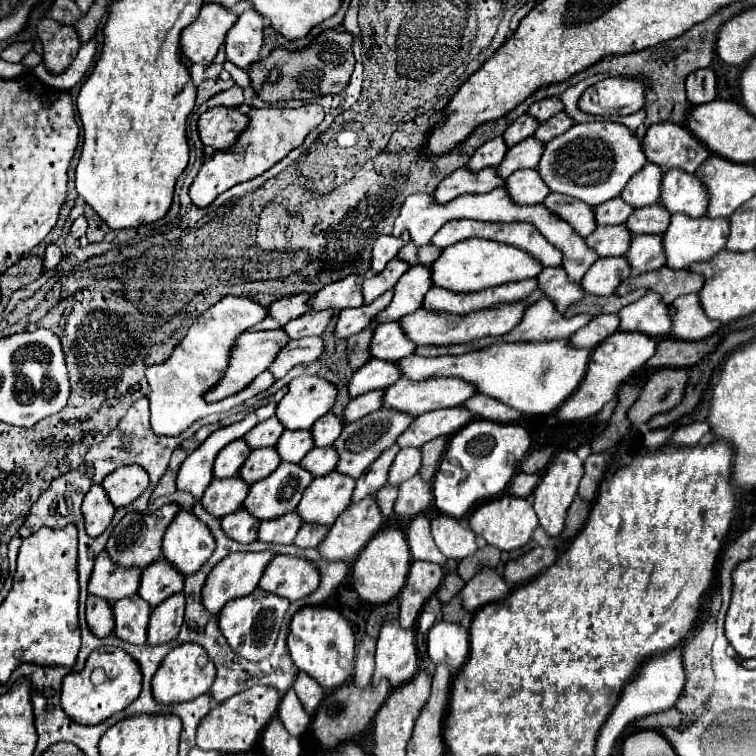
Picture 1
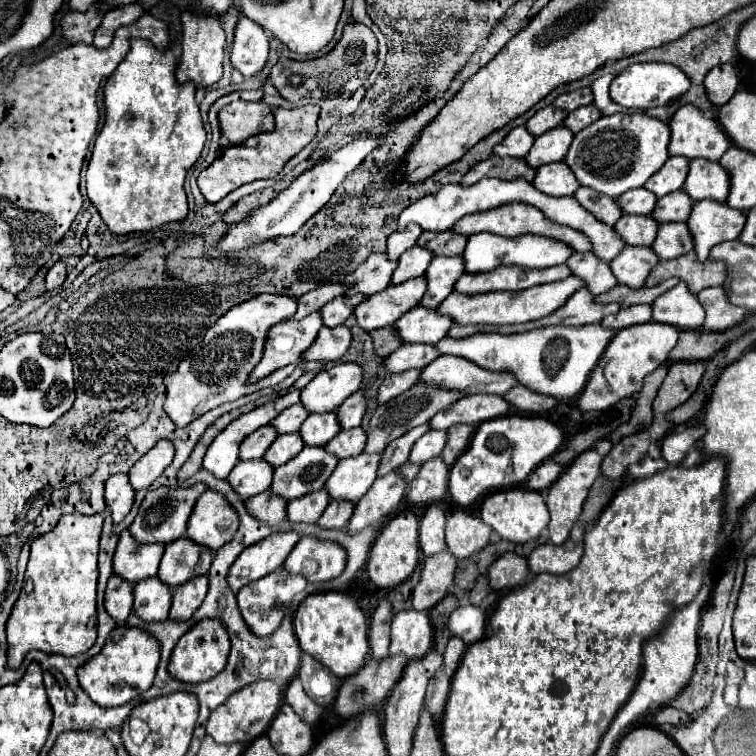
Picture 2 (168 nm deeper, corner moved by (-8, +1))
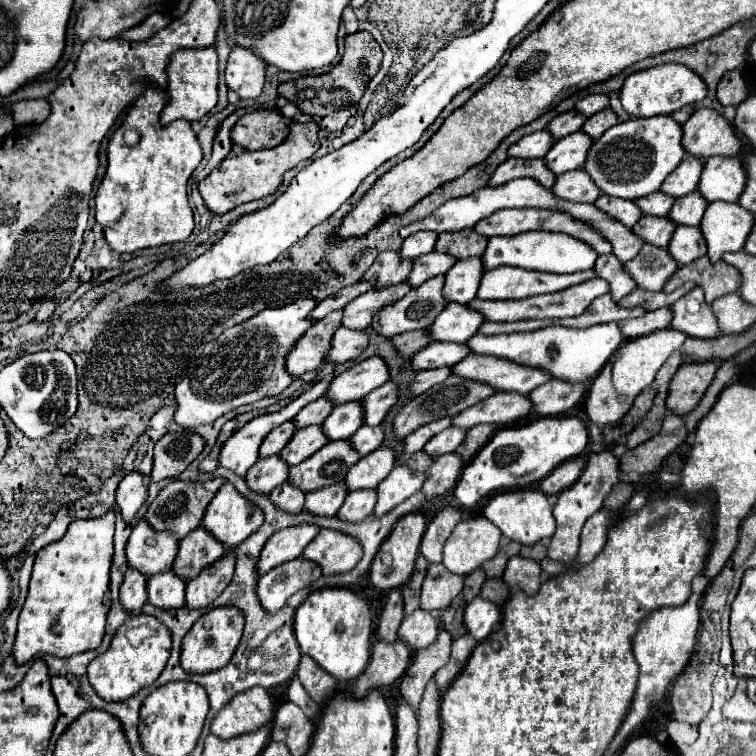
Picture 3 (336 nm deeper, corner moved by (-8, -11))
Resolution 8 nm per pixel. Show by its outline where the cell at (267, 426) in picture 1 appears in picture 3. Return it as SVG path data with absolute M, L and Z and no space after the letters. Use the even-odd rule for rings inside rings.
M322 396L316 402L310 402L308 406L304 406L304 410L300 414L296 414L296 418L292 422L296 424L296 430L300 430L306 426L322 424L330 412L332 412L332 404Z

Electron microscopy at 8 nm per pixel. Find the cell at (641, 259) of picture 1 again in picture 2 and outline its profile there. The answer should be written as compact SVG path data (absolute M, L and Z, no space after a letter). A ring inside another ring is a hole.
M664 222L660 224L658 236L652 244L654 252L660 256L660 260L678 258L690 250L694 250L694 240L688 230L686 222Z

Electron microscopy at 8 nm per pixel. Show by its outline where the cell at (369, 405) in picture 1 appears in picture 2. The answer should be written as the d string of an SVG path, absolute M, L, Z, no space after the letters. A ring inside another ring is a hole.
M406 370L400 374L388 376L378 390L378 400L384 404L384 402L400 396L402 392L406 392L410 386L414 386L420 380L420 372L422 370Z

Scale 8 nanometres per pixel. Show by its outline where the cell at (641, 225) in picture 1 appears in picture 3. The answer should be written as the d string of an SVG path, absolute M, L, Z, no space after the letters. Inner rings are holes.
M692 192L688 196L676 198L674 206L668 212L668 218L674 224L686 224L686 226L698 226L702 220L702 214L706 210L708 202L700 196L700 192Z

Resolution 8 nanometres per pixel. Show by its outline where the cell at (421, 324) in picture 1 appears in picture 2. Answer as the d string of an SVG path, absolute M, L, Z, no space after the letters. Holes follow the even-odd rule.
M570 276L560 282L550 282L542 286L532 286L528 290L520 292L490 292L490 294L460 294L452 292L438 310L444 314L450 314L460 324L516 324L516 322L528 322L538 320L548 314L552 314L556 308L564 306L566 300L584 286L584 280L578 276Z

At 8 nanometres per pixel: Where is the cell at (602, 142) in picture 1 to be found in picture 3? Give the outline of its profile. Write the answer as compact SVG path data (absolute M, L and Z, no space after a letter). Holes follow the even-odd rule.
M670 116L620 122L608 128L598 140L592 142L582 170L586 170L592 176L594 184L604 194L624 200L636 200L640 196L658 192L664 178L680 164L680 160L686 154L680 140L682 126Z

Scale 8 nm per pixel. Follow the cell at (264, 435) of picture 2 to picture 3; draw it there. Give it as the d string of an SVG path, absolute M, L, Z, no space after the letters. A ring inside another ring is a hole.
M284 422L282 426L274 428L262 442L260 446L260 458L268 458L268 456L276 456L292 438L294 434L294 424L292 422Z

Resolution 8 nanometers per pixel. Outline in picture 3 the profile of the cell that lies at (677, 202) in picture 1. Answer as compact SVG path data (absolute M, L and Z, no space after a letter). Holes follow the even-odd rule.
M740 156L718 158L704 162L698 192L704 194L706 202L738 202L744 190L746 174L740 162Z

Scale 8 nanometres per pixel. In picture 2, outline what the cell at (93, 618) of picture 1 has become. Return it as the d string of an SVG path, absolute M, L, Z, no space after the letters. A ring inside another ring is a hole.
M112 576L108 580L108 586L106 586L106 612L118 622L118 624L124 624L128 614L132 612L132 604L134 604L134 586L120 578L120 576Z

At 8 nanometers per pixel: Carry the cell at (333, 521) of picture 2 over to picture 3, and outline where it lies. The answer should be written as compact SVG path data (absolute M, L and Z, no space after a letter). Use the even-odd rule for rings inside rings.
M356 490L350 492L338 510L338 520L344 522L360 522L372 514L372 508L376 504L376 492L374 490Z

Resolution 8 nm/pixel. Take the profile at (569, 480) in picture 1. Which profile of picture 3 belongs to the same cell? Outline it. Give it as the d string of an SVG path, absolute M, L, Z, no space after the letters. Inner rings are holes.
M610 450L592 454L588 458L588 464L582 472L582 476L564 492L558 494L558 502L554 506L554 518L556 518L556 532L552 536L552 544L548 548L548 558L558 560L564 564L570 564L576 558L578 552L578 538L584 522L602 506L604 496L610 492L610 488L618 482L618 460Z

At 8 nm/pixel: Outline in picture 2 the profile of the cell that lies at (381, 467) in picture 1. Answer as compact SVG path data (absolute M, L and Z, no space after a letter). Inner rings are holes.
M426 422L426 424L422 424L422 426L412 428L412 430L406 432L404 436L392 440L392 442L386 446L386 450L382 452L382 462L380 462L380 468L378 468L378 476L384 476L384 474L396 470L400 464L404 464L404 462L408 460L408 456L410 456L410 450L412 450L414 442L416 442L422 434L426 434L428 430L430 430L430 424Z

